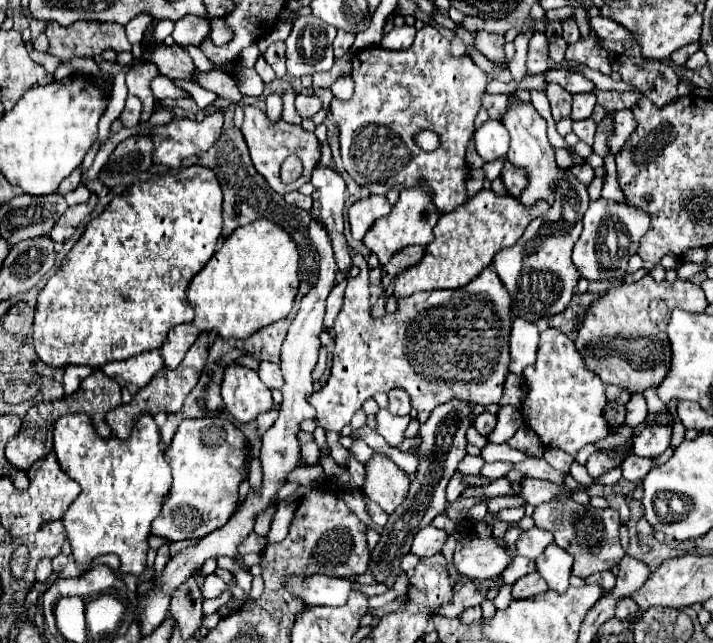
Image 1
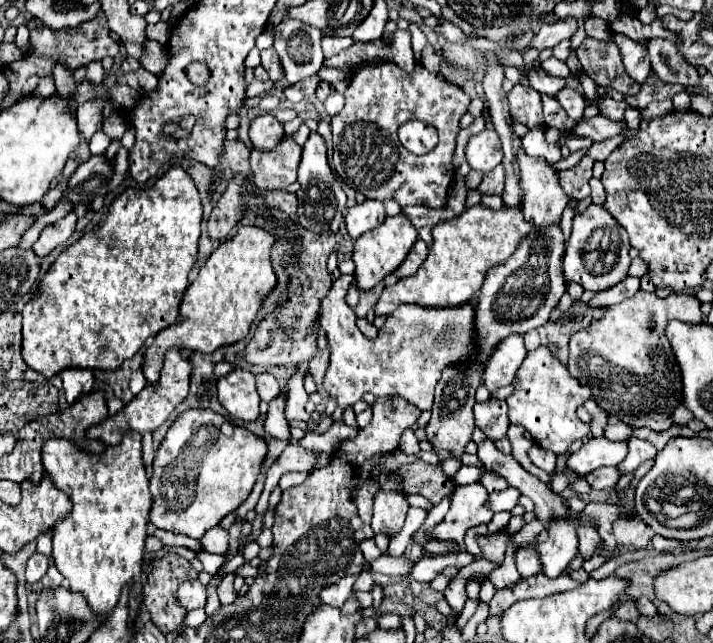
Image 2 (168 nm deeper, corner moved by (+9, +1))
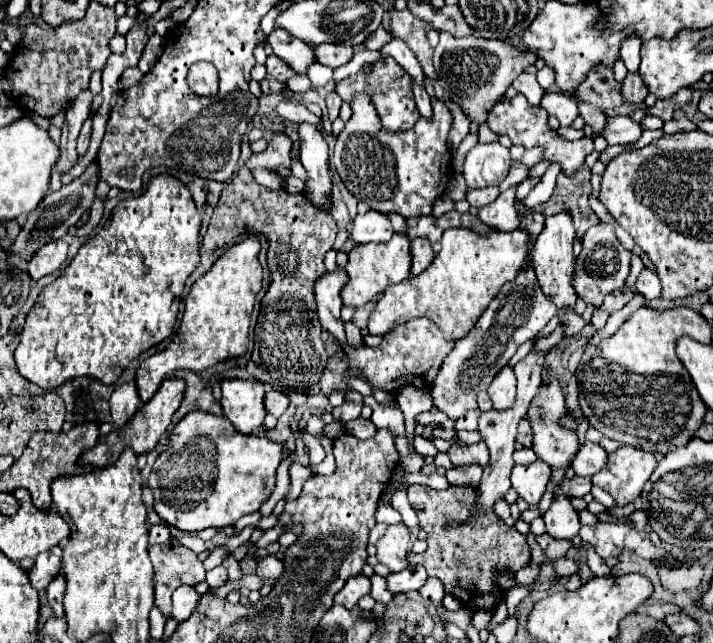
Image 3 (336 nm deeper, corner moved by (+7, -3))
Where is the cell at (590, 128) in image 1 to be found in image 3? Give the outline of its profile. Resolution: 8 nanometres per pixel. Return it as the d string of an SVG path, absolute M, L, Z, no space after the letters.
M607 117L603 137L607 139L609 145L629 145L635 143L641 137L641 127L639 123L631 121L631 117Z

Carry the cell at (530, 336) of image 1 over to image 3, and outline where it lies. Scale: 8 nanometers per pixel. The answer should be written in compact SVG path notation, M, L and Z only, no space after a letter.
M505 365L505 369L501 369L501 373L497 373L497 377L491 381L487 393L493 401L495 409L507 409L513 405L515 401L515 387L517 387L517 379L513 373L511 365Z

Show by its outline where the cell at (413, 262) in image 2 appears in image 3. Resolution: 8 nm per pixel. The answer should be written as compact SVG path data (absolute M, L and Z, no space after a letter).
M413 239L411 241L411 255L413 255L413 265L411 265L411 275L419 275L421 271L425 271L431 265L431 257L435 257L435 253L431 255L431 245L425 239Z

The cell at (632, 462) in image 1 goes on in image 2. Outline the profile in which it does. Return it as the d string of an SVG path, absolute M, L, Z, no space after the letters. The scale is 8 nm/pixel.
M615 467L595 469L585 475L585 481L591 485L591 489L611 489L619 481L619 471Z

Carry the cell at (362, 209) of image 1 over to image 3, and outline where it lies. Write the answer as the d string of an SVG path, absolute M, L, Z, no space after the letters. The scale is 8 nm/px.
M367 211L365 215L357 215L351 225L351 237L355 243L369 243L369 241L389 241L393 235L391 221L385 213Z

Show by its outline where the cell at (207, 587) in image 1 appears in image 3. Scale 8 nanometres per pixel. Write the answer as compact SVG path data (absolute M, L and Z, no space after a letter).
M181 585L173 591L173 617L177 621L185 621L191 617L191 613L197 609L201 601L201 595L195 591L195 587Z

